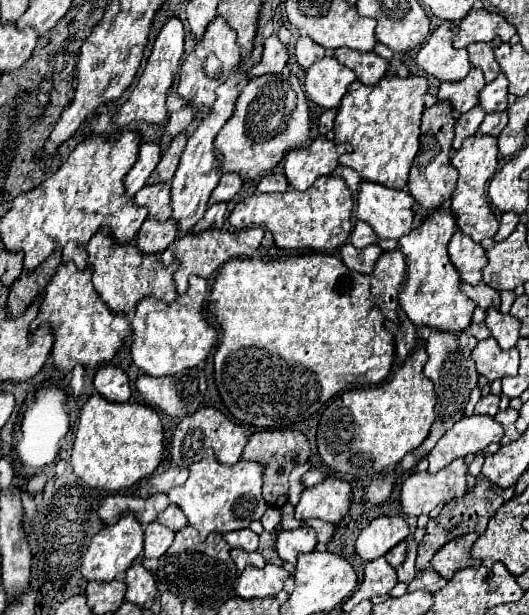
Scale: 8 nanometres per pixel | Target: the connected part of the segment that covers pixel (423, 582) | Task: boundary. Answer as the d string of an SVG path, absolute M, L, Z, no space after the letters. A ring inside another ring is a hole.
M423 569L417 573L417 577L407 585L407 591L417 591L417 589L425 589L429 593L435 593L439 589L443 589L447 585L447 581L433 569Z

